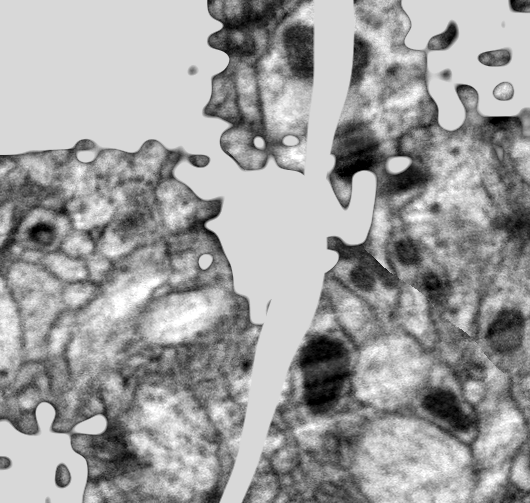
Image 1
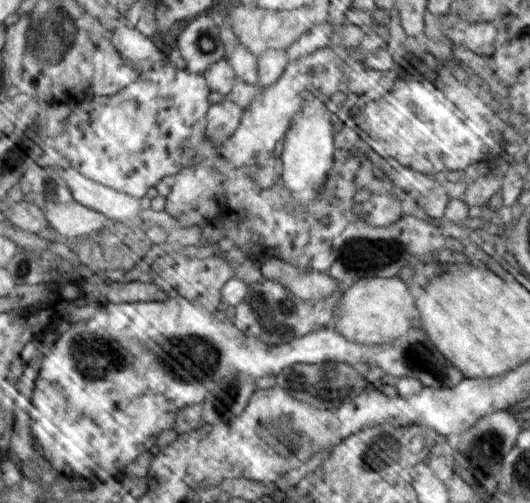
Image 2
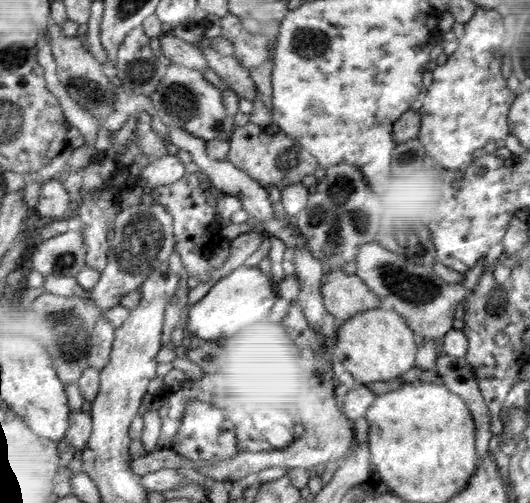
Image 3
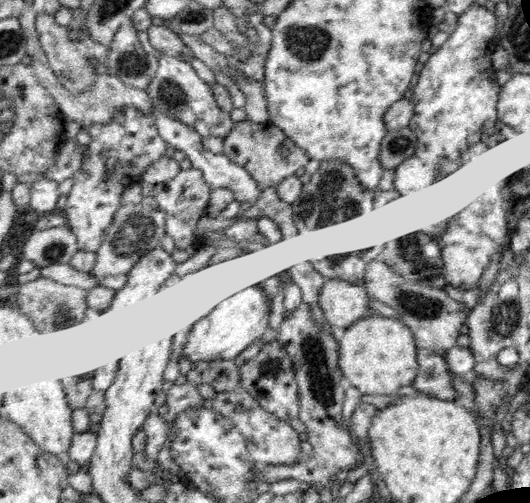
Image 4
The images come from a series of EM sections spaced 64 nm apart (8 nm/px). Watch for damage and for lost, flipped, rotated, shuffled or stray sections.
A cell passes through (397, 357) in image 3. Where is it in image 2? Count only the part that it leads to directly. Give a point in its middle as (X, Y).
(373, 313)

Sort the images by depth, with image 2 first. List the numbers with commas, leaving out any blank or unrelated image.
2, 1, 4, 3

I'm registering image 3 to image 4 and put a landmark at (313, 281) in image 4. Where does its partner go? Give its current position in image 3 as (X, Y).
(309, 272)

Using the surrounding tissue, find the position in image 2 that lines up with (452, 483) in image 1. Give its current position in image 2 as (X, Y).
(499, 357)

